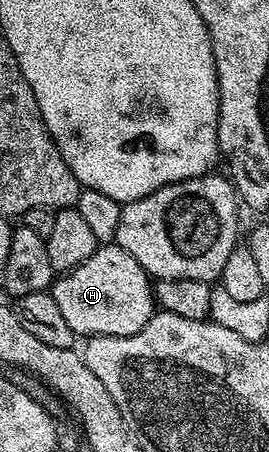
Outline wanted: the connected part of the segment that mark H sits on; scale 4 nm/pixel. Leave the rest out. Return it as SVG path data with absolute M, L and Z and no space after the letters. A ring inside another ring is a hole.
M115 243L98 244L91 259L83 259L79 267L60 274L51 286L51 292L55 303L67 327L78 338L88 339L94 335L135 335L135 331L143 331L155 312L155 285L149 272L139 263L139 259L127 255L123 247Z

